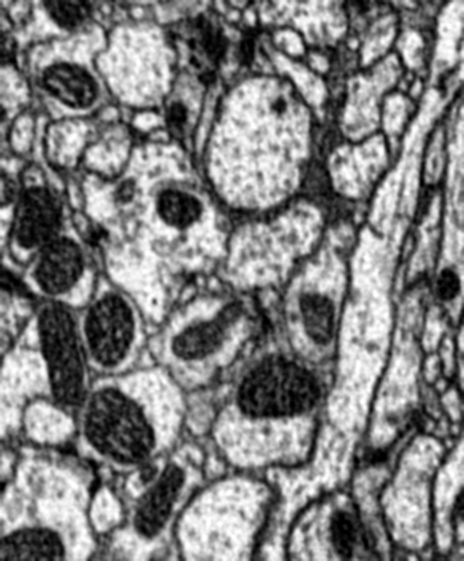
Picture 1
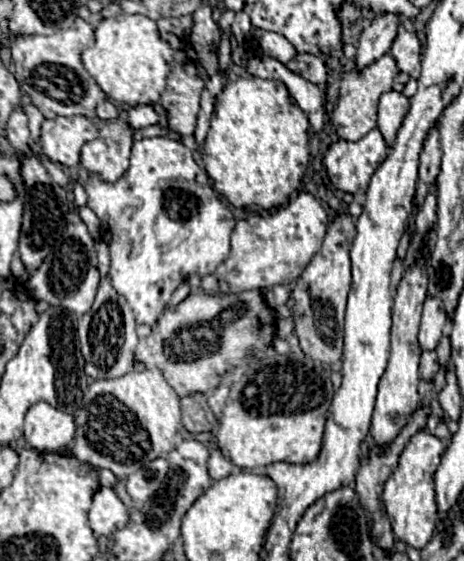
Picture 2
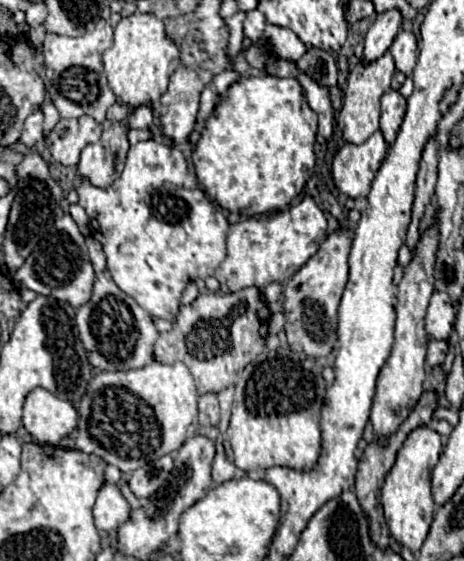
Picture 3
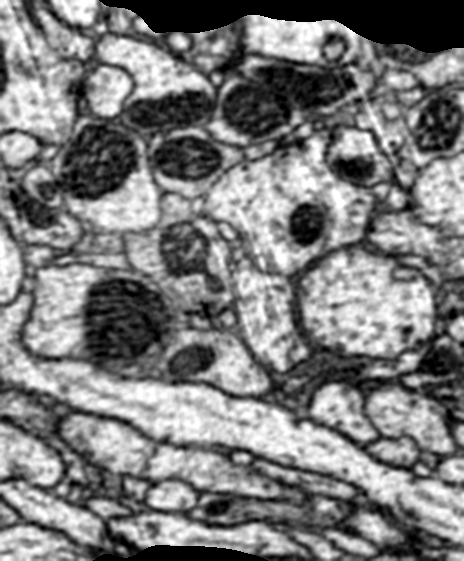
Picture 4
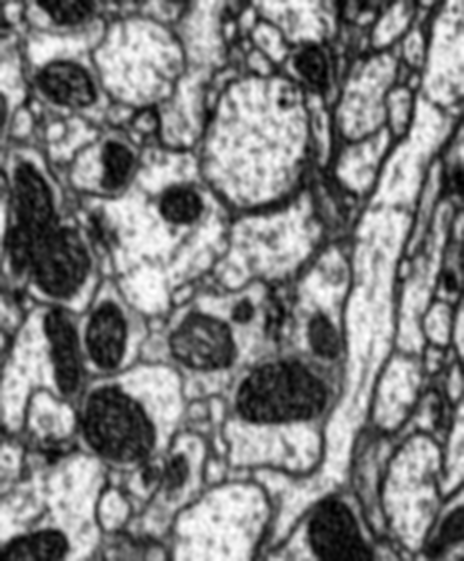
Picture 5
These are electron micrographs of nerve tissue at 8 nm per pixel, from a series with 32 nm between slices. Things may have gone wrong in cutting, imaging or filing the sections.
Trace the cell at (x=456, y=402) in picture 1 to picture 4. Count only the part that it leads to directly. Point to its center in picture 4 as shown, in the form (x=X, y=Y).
(x=105, y=508)

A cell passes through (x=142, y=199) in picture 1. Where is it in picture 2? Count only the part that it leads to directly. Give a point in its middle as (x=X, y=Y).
(x=162, y=224)

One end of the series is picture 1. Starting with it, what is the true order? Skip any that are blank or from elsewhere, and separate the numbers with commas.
1, 2, 3, 4, 5

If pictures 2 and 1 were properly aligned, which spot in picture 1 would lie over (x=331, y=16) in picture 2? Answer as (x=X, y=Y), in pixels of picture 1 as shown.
(x=338, y=10)

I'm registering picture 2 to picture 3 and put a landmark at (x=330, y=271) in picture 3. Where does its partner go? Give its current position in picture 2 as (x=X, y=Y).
(x=336, y=270)

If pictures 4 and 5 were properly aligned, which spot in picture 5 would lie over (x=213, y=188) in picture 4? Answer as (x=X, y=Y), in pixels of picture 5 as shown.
(x=138, y=308)

